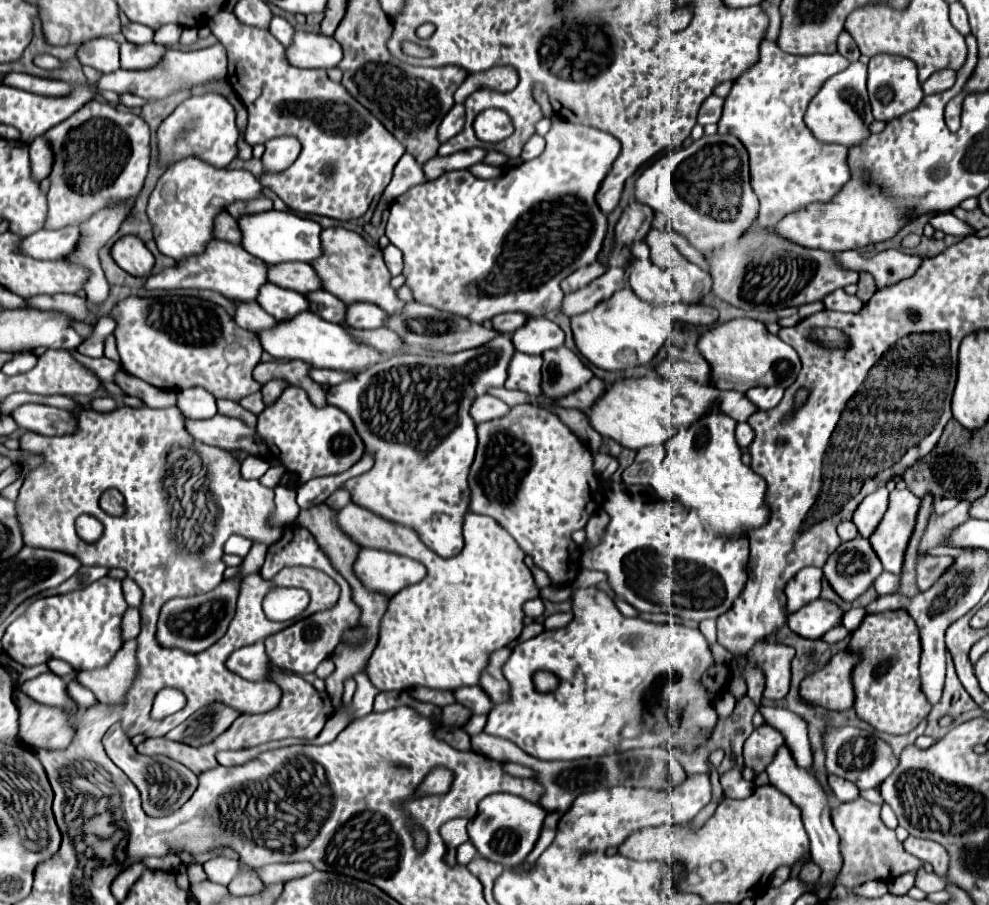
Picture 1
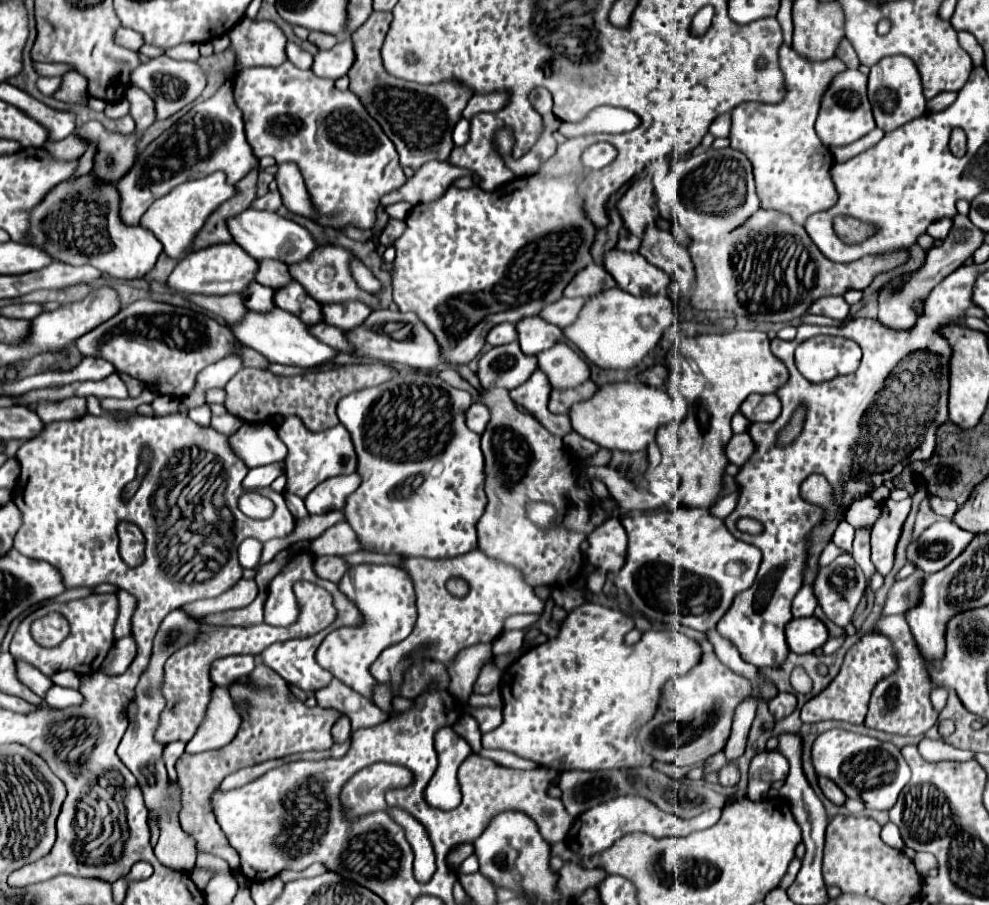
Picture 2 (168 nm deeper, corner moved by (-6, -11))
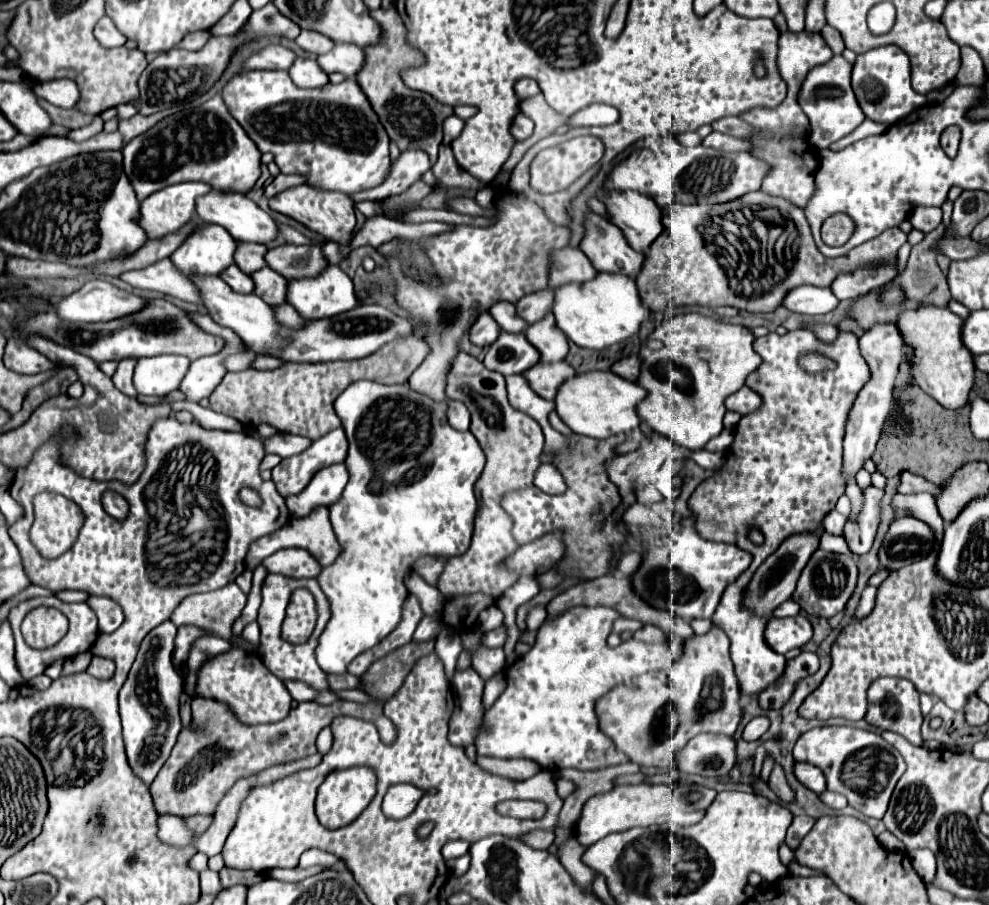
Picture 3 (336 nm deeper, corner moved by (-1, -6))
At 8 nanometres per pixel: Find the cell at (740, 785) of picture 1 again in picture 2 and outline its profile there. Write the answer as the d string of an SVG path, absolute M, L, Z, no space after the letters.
M726 763L720 771L718 771L718 779L720 779L720 783L724 785L724 787L734 787L736 783L738 783L738 779L740 779L740 771L738 771L738 767L736 767L736 763Z

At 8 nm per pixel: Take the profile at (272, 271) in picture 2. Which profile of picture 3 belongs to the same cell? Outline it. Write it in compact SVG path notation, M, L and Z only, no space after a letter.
M241 242L237 244L237 252L235 252L235 264L245 272L245 274L253 274L259 268L265 268L265 246L263 244L249 244L249 242Z

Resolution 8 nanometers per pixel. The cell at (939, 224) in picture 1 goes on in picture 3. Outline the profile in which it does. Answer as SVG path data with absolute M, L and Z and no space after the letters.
M919 206L909 216L909 222L913 224L913 228L917 228L921 232L931 232L941 224L941 208L923 208L923 206Z

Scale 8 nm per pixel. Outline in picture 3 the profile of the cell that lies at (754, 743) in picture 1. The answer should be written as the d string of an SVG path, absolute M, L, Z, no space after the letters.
M775 764L775 766L773 766L771 778L769 778L769 786L773 788L775 794L779 794L779 798L783 798L783 800L793 800L793 790L789 788L789 784L787 784L787 780L785 780L785 772L783 772L781 764Z

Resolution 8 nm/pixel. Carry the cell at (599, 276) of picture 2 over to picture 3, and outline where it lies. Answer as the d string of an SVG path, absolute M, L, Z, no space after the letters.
M579 248L555 250L549 268L549 288L557 290L569 282L587 282L597 276L597 270Z

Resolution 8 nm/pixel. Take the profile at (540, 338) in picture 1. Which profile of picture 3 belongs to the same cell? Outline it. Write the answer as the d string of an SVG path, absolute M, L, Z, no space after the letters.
M499 302L499 304L491 306L489 314L509 334L525 334L525 328L529 328L529 324L525 320L521 320L521 316L517 316L517 308L513 304Z

